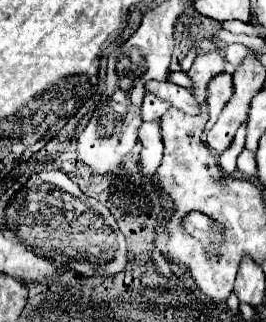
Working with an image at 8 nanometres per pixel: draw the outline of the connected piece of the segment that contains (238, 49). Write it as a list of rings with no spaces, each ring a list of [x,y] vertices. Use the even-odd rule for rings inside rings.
[[[231,43],[224,45],[222,53],[225,60],[234,66],[239,66],[239,63],[249,54],[249,49],[242,44]]]

